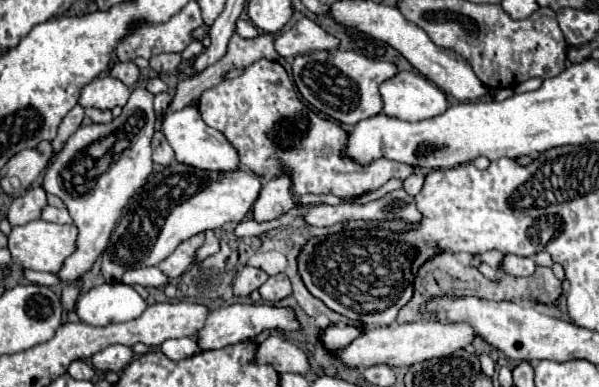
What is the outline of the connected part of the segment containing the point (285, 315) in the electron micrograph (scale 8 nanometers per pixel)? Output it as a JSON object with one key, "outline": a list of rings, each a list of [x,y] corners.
{"outline":[[[234,303],[234,305],[226,305],[220,309],[214,309],[202,331],[198,331],[196,339],[198,345],[202,349],[222,349],[226,345],[234,345],[246,339],[254,339],[264,331],[298,331],[300,329],[300,321],[294,313],[292,307],[274,307],[274,305],[266,305],[266,303],[252,303],[252,305],[242,305],[242,303]]]}

